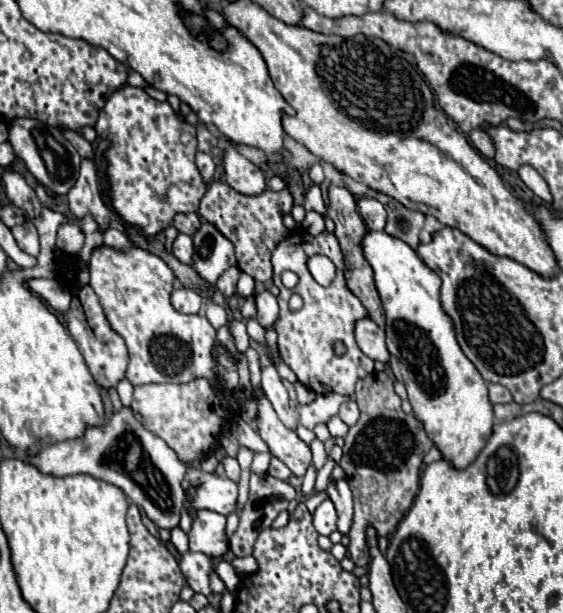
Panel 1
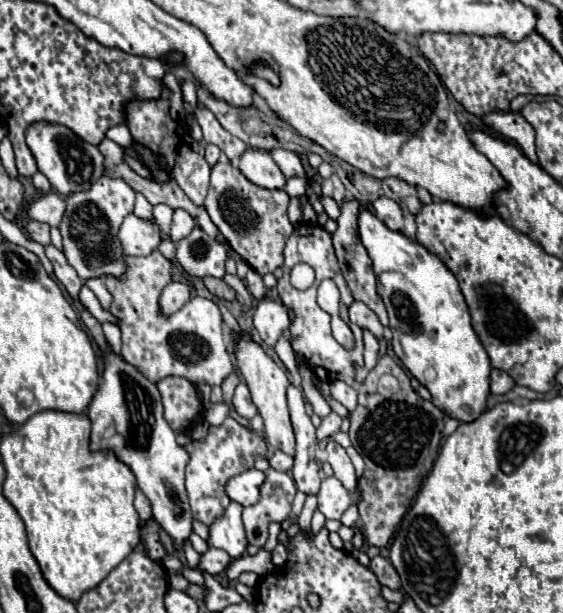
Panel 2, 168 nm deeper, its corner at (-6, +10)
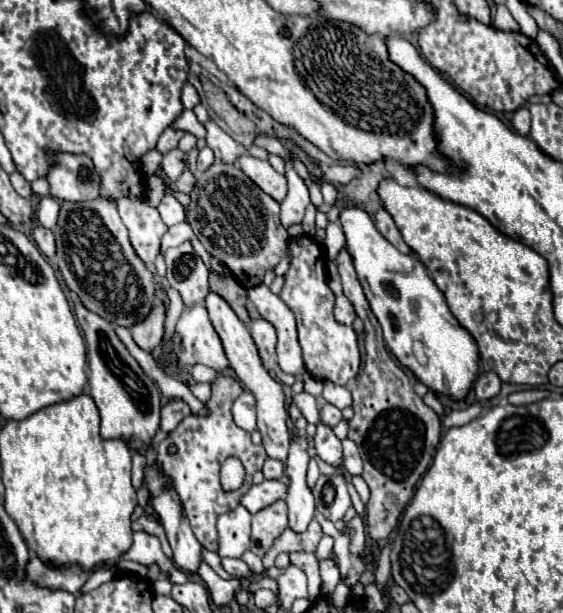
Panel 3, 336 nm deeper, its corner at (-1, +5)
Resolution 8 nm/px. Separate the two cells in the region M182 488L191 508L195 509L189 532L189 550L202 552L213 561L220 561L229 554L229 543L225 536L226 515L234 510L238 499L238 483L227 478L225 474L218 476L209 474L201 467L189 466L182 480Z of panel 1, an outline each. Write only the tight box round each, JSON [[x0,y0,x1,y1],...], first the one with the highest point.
[[181,466,238,515],[189,510,229,561]]

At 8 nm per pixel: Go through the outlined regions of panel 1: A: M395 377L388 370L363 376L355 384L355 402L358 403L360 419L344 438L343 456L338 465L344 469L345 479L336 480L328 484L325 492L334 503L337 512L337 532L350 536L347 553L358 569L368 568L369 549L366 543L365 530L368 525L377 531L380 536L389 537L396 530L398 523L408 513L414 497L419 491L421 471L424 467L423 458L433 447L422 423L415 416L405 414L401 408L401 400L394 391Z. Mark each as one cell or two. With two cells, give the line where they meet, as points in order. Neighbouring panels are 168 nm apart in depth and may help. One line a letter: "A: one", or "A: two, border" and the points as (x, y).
A: two, border (345, 478), (352, 495), (352, 521), (348, 534)

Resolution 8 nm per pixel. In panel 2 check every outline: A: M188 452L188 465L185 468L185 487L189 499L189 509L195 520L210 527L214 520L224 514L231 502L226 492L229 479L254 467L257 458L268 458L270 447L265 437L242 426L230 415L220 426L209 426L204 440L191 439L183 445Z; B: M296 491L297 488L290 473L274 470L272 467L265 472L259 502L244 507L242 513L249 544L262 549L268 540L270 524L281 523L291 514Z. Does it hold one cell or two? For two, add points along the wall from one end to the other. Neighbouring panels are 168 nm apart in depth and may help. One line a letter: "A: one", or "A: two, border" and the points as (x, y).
A: one
B: one

